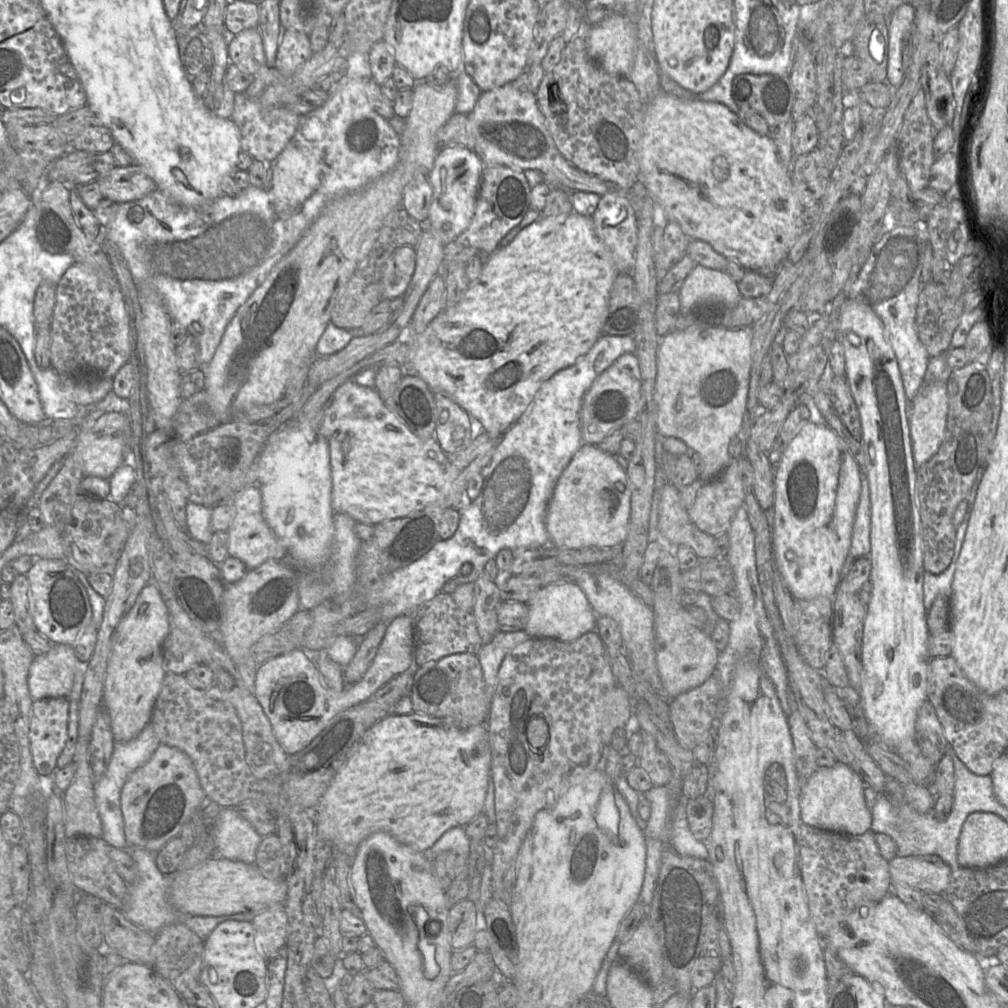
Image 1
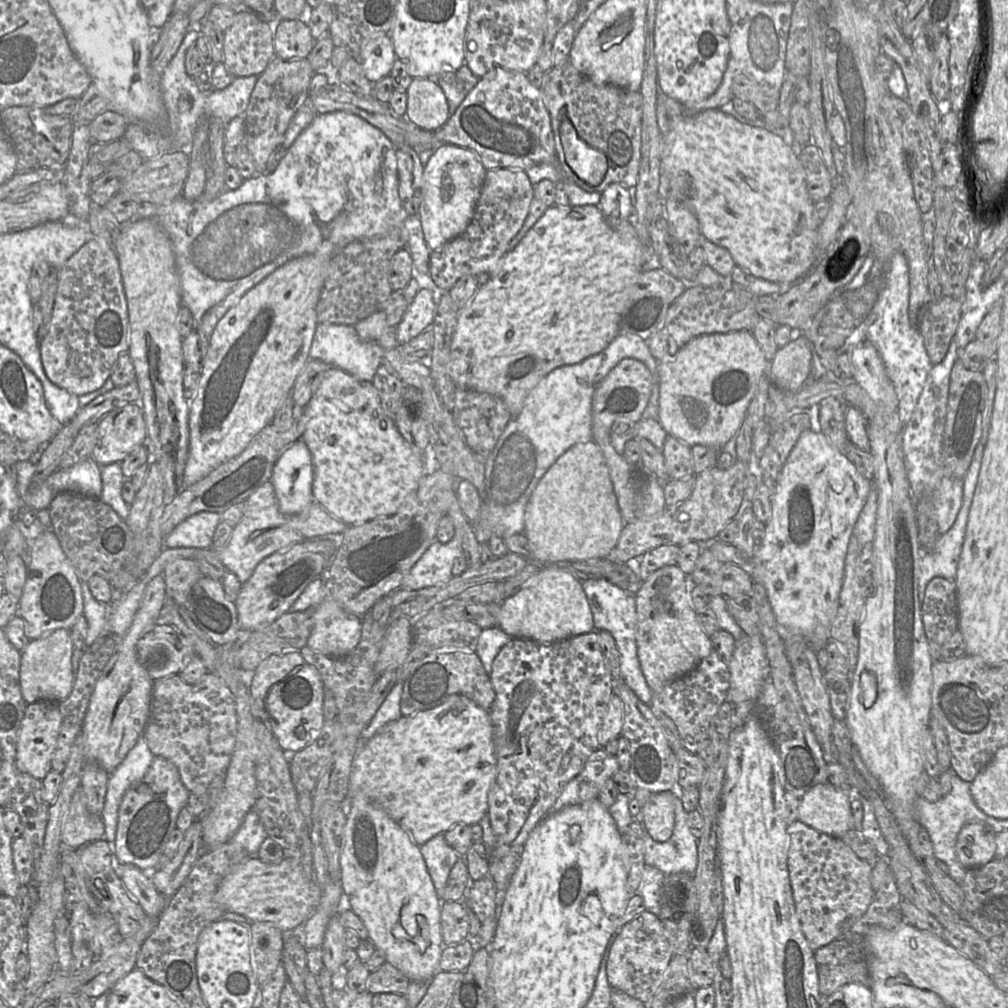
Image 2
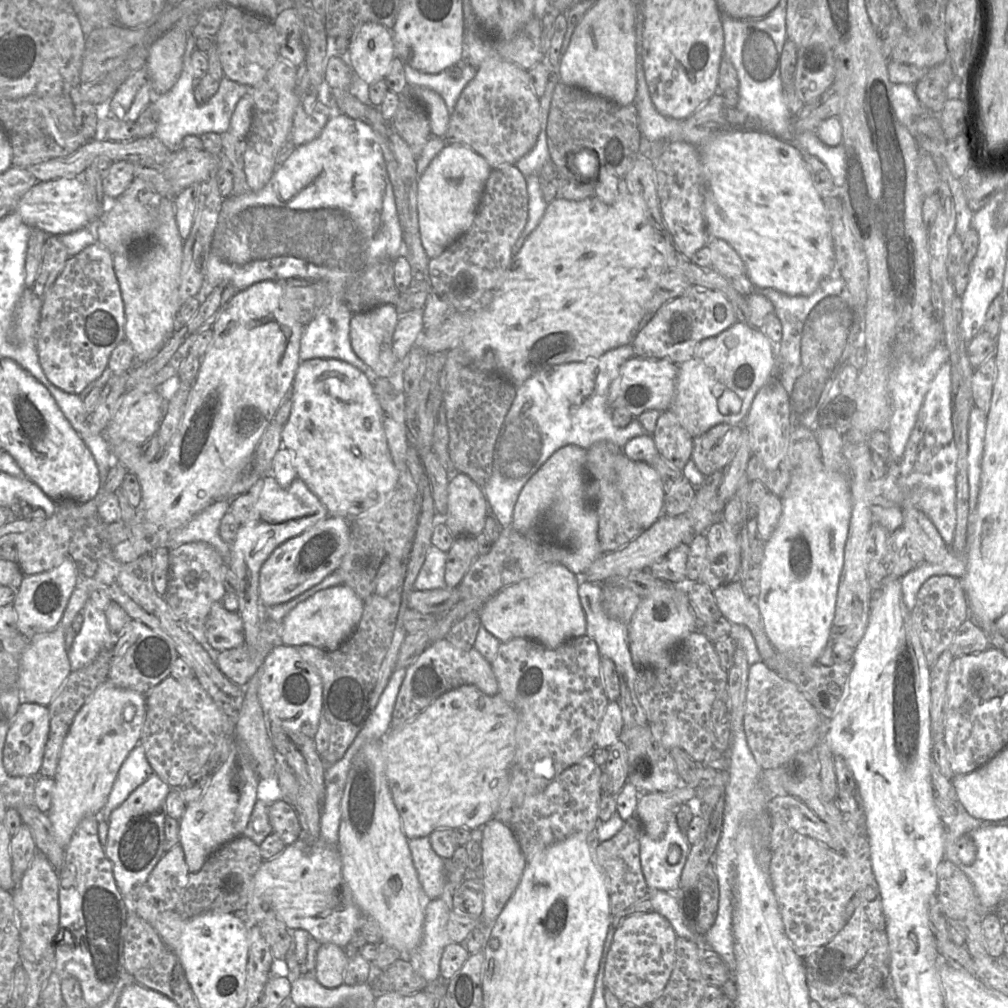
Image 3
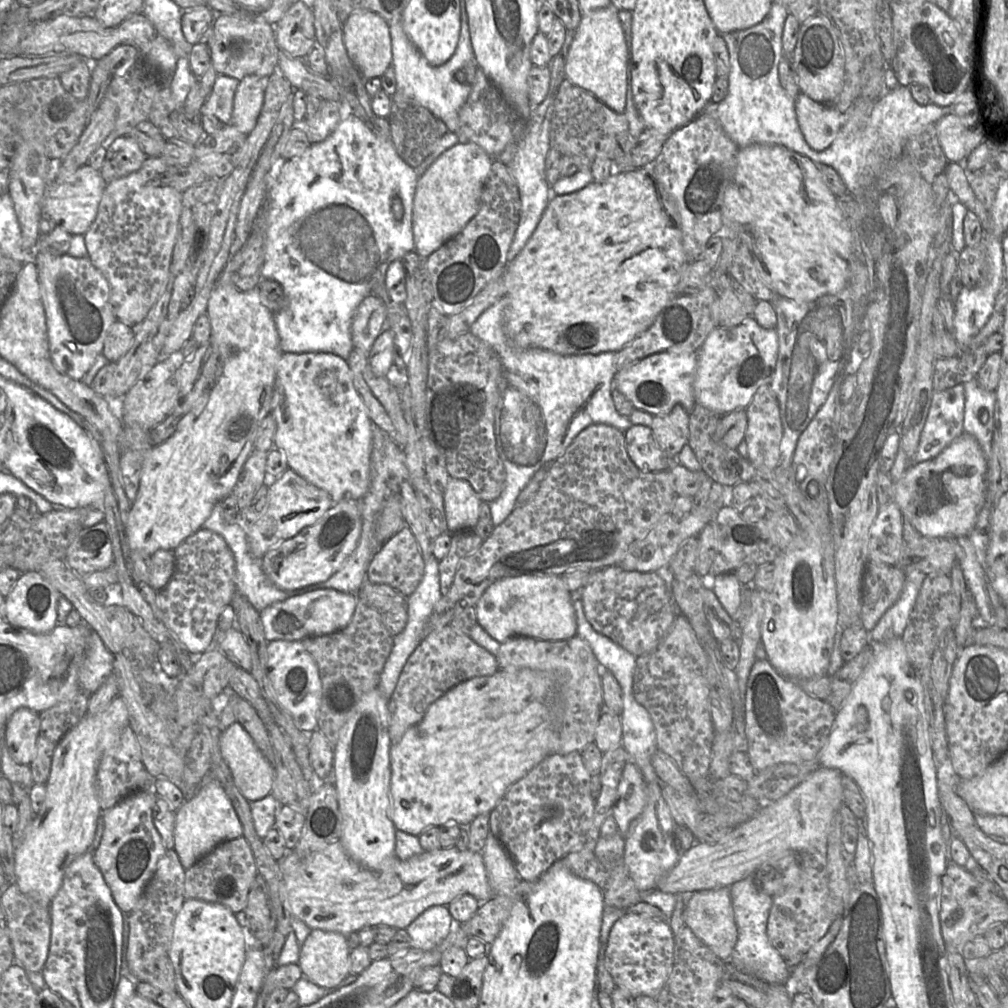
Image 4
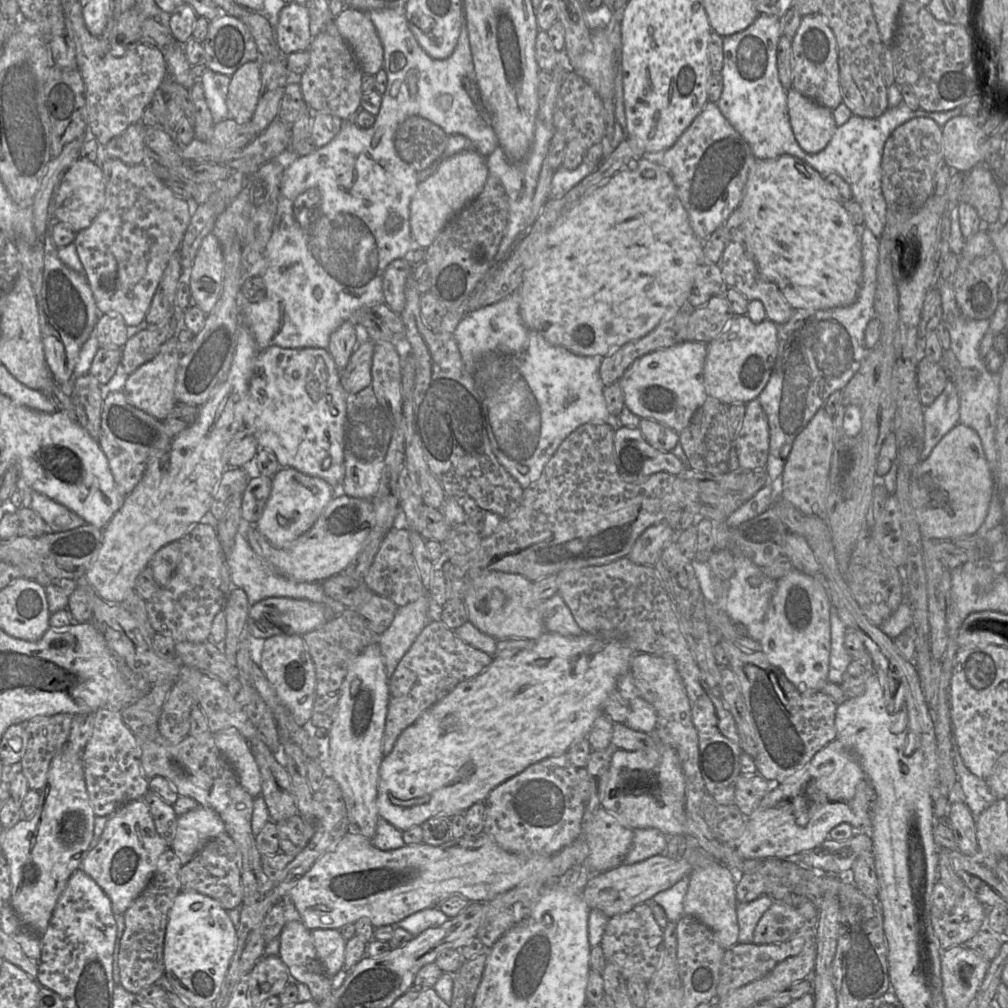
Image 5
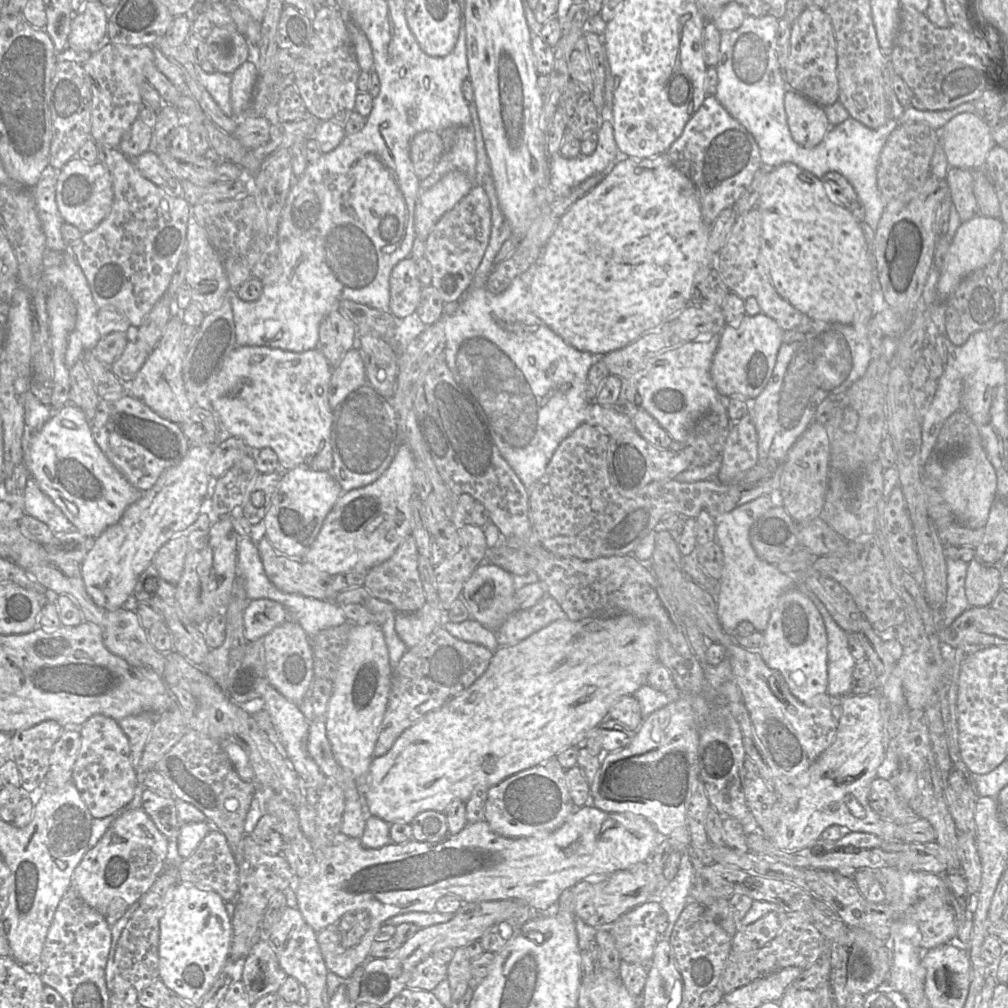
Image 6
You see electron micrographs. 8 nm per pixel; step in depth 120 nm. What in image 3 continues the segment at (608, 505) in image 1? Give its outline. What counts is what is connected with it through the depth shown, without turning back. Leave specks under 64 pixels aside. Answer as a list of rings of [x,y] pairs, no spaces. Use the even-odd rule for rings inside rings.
[[[569,444],[555,451],[526,482],[516,501],[512,527],[541,544],[547,564],[560,563],[577,576],[601,556],[598,515],[586,496],[587,449]]]

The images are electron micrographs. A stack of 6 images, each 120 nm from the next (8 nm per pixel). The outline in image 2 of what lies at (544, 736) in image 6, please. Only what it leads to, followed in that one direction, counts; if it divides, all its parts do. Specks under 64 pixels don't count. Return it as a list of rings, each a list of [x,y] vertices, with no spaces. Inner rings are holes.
[[[451,695],[434,708],[418,711],[409,716],[401,716],[399,719],[386,724],[365,742],[359,738],[359,747],[355,752],[351,765],[346,798],[348,798],[348,803],[351,799],[368,799],[370,803],[384,810],[394,821],[396,821],[409,834],[416,845],[421,846],[432,837],[438,834],[444,834],[459,824],[473,825],[478,823],[488,812],[488,798],[494,783],[495,772],[496,751],[493,725],[489,713],[480,708],[466,696]]]

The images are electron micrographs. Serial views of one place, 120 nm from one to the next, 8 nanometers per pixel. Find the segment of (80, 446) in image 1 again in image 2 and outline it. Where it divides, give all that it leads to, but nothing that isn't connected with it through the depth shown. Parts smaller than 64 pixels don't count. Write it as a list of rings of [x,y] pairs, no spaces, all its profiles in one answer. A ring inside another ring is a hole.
[[[128,403],[109,412],[98,423],[98,439],[91,457],[100,466],[121,463],[135,449],[145,445],[147,430],[142,408],[139,403]]]

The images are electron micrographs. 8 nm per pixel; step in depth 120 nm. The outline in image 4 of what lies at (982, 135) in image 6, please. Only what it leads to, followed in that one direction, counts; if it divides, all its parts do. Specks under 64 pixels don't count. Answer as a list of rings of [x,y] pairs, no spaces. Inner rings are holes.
[[[953,113],[941,117],[935,123],[938,141],[948,162],[959,163],[968,155],[964,145],[965,127]]]

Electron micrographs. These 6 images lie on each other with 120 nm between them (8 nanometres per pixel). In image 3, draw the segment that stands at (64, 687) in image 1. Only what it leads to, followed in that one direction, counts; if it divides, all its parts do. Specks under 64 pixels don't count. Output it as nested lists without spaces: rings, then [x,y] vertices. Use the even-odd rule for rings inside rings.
[[[77,582],[70,597],[60,623],[52,630],[37,634],[30,639],[28,646],[19,658],[17,686],[22,696],[22,702],[36,703],[47,706],[52,701],[59,688],[71,673],[68,651],[65,646],[65,634],[77,614],[82,613],[88,599],[90,589],[86,584]]]

